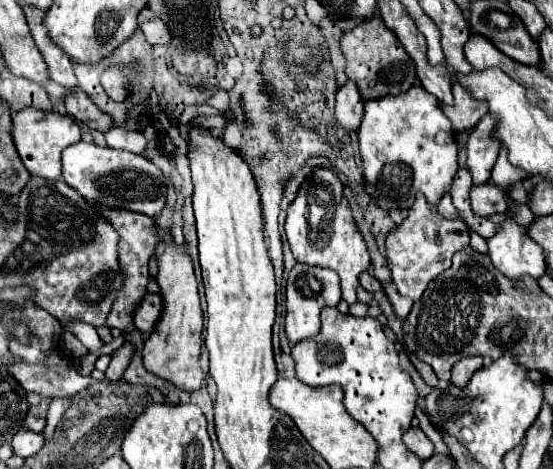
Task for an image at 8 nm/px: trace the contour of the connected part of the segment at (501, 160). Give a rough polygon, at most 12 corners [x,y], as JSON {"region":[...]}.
{"region":[[505,150],[499,152],[491,180],[503,192],[515,182],[523,182],[531,174],[517,170],[507,160]]}

